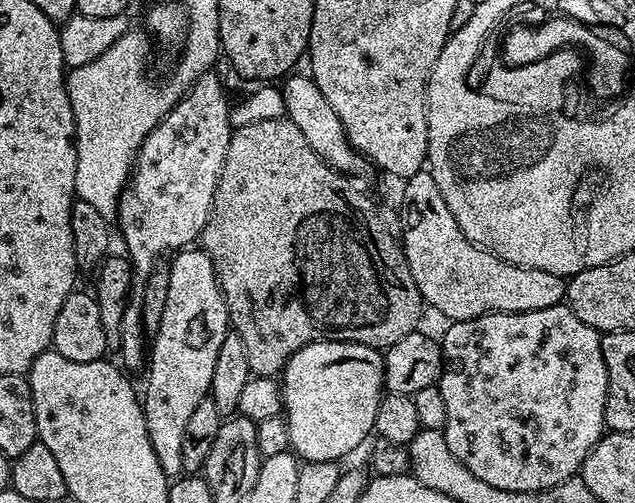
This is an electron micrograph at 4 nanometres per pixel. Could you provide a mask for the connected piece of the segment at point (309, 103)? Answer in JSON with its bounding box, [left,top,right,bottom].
[280,76,367,175]

